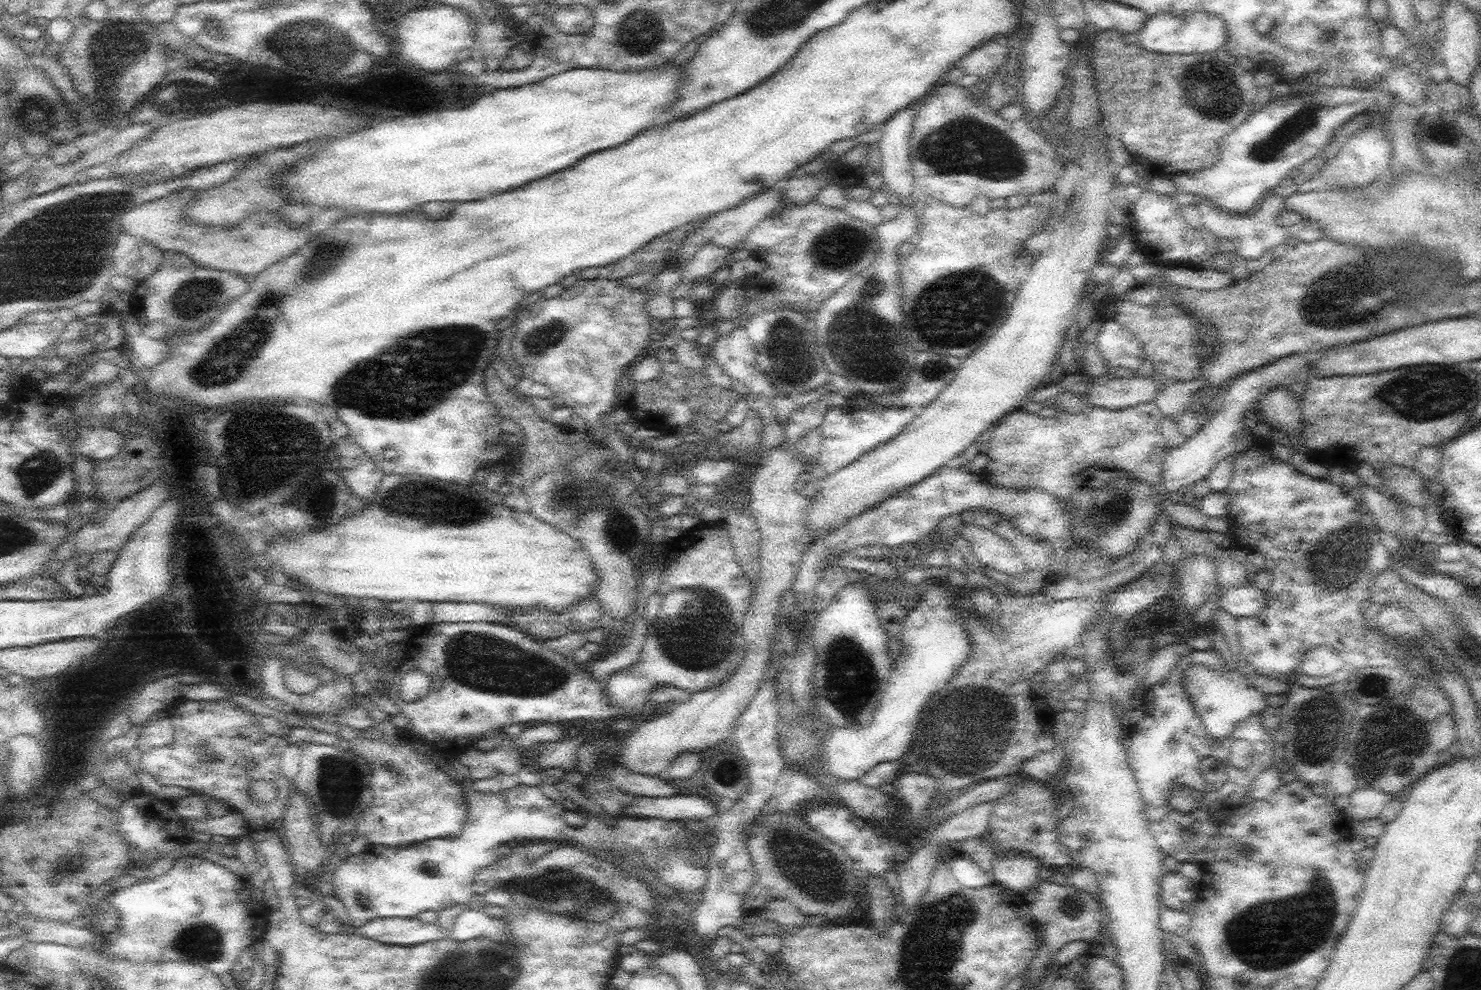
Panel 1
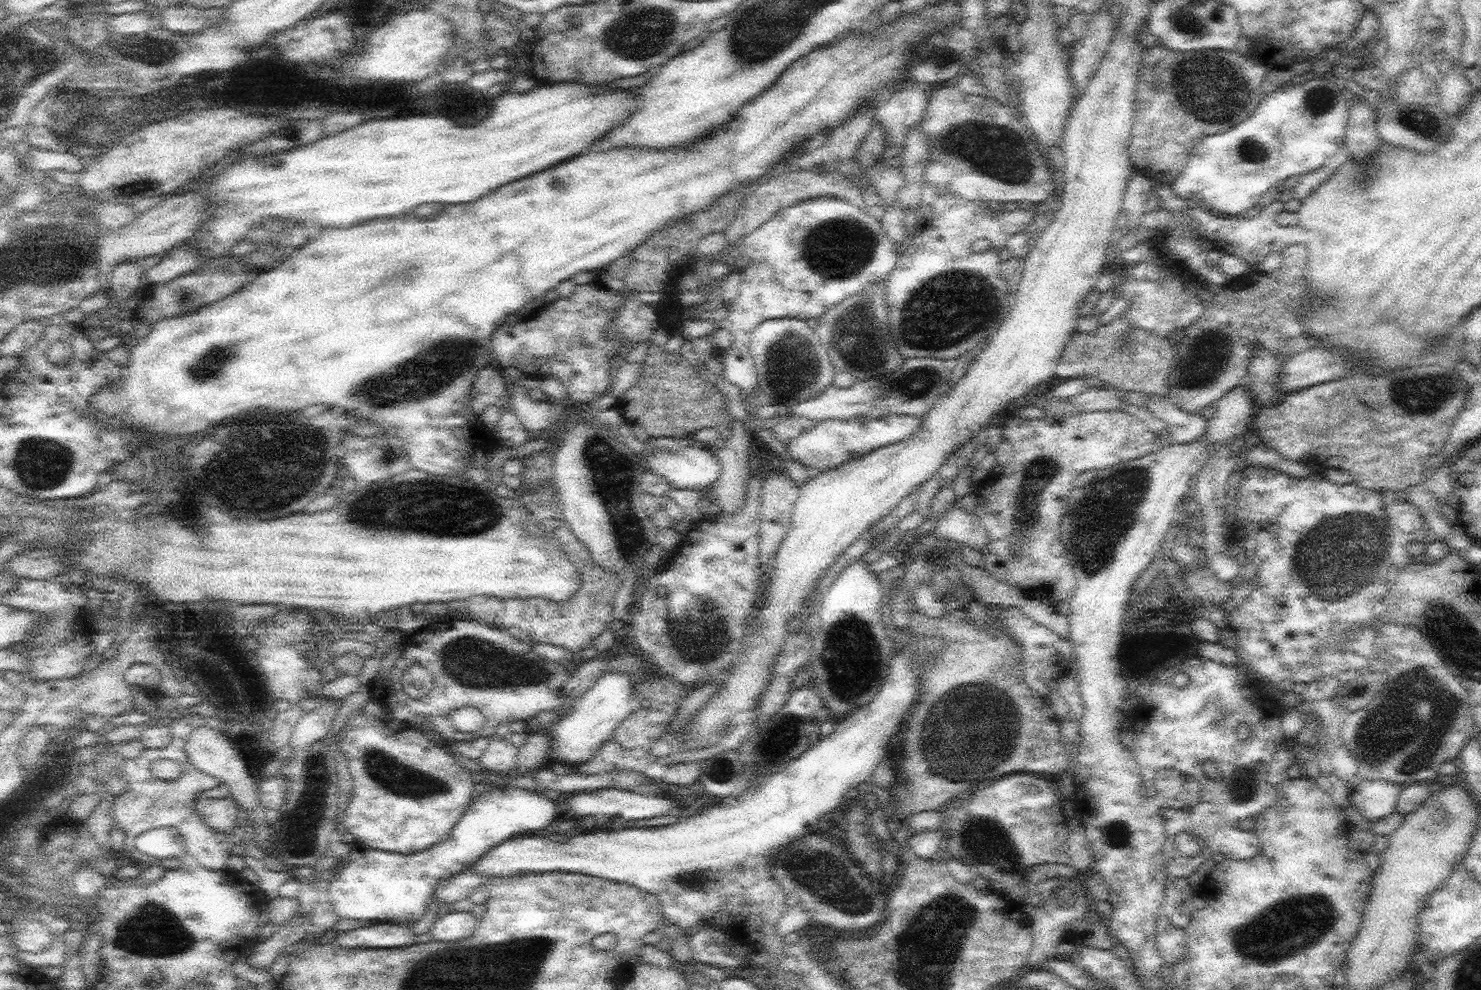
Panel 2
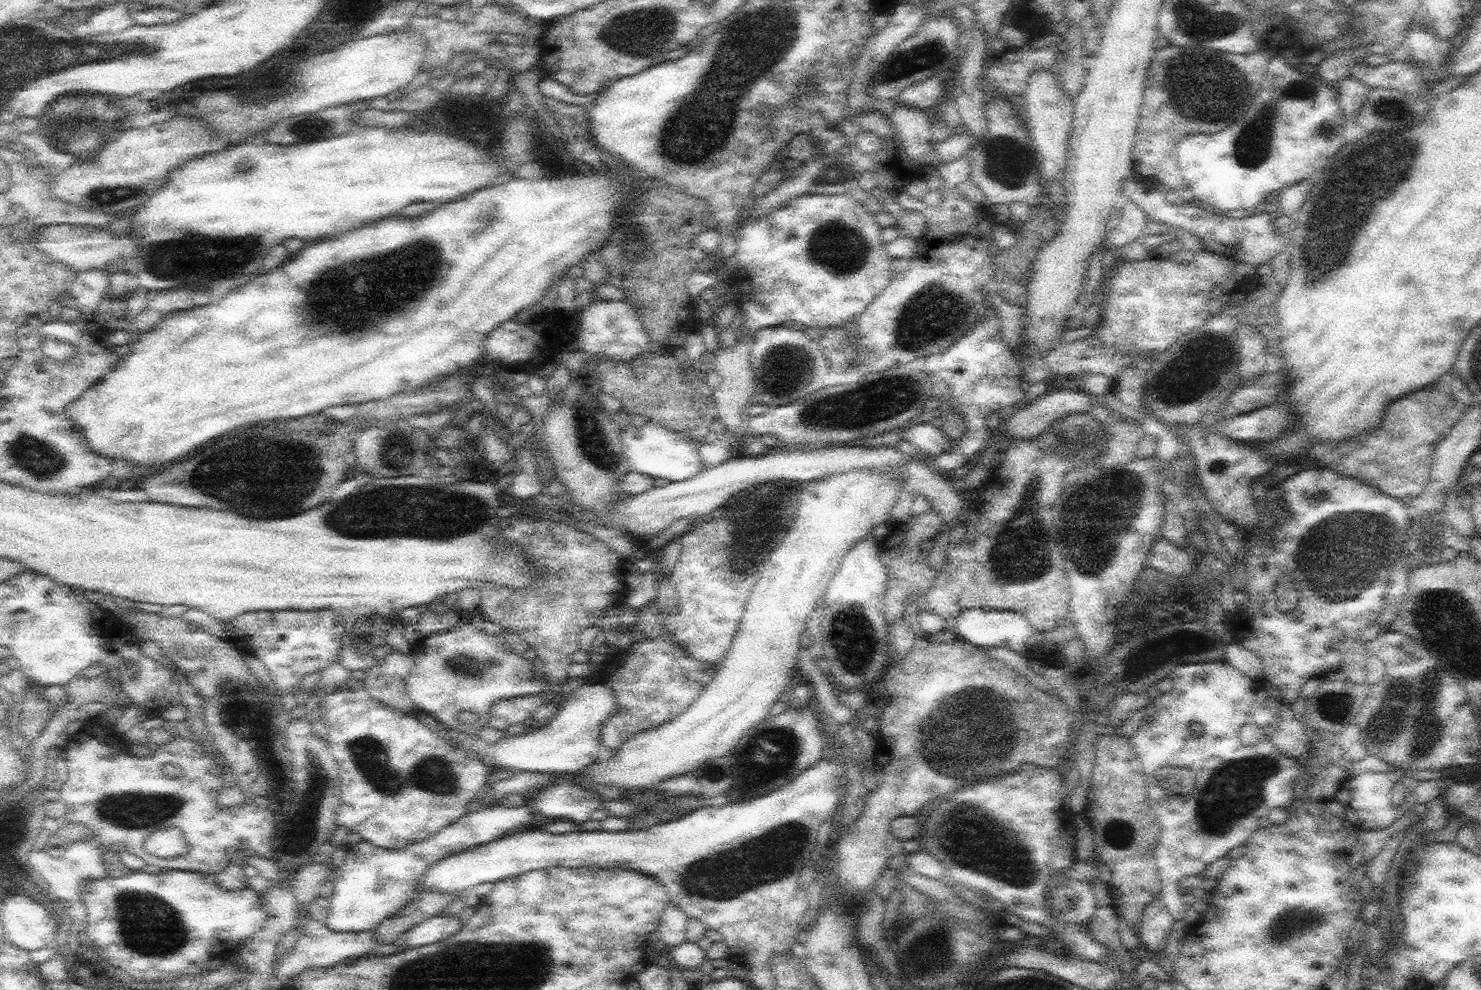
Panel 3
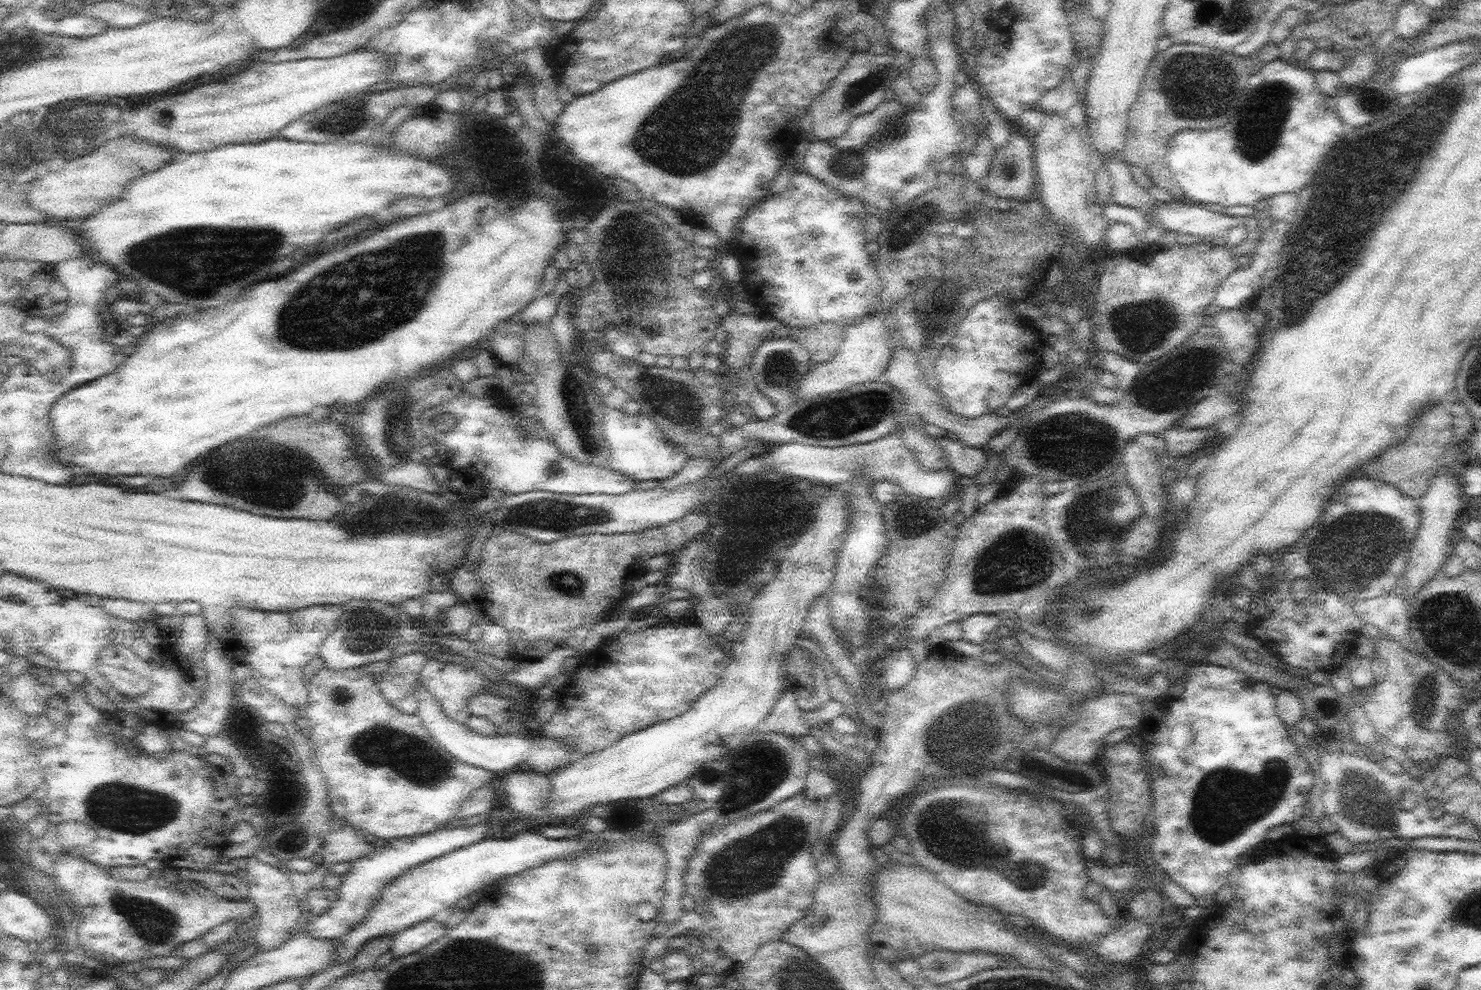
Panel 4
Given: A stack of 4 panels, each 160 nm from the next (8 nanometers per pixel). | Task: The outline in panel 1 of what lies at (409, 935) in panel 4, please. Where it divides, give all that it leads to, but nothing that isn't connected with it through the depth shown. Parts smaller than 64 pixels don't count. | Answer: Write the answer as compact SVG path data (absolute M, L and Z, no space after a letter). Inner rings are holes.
M472 905L460 913L451 929L451 938L460 943L477 938L506 943L509 936L511 928L505 919L489 916L480 905Z

